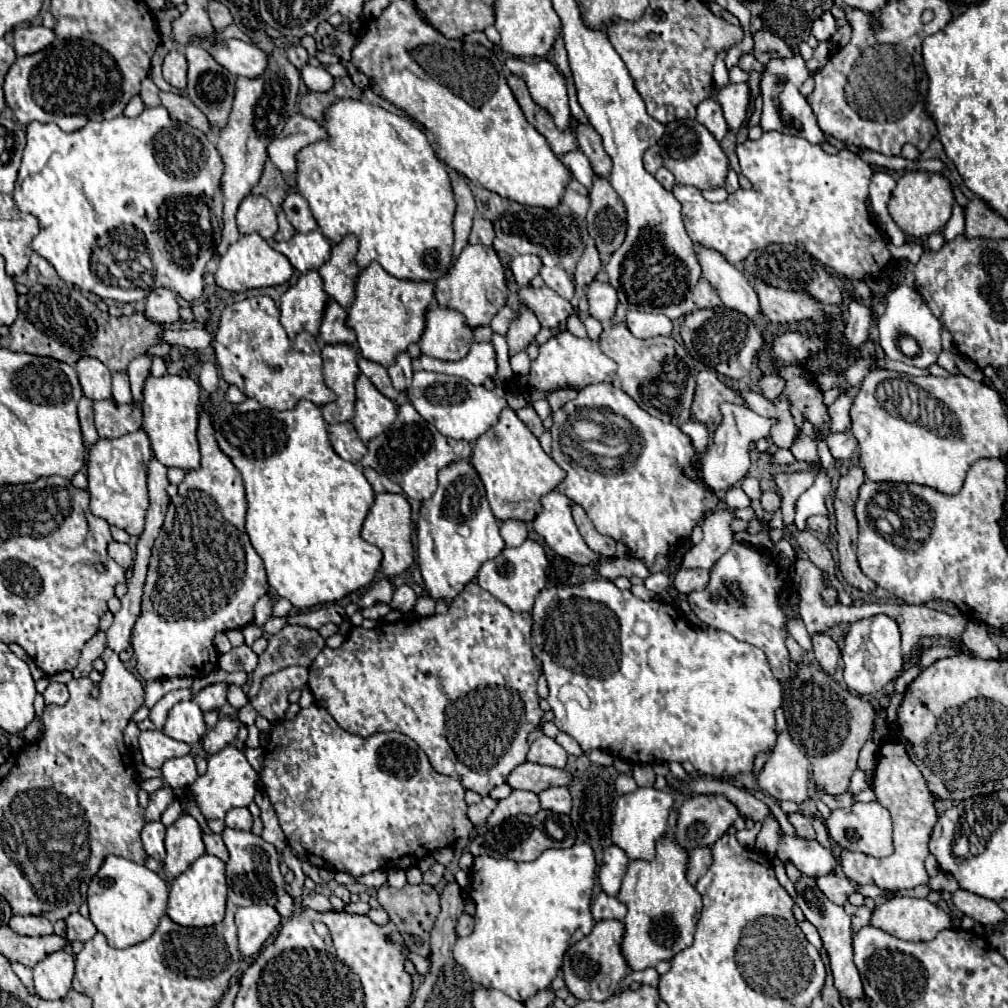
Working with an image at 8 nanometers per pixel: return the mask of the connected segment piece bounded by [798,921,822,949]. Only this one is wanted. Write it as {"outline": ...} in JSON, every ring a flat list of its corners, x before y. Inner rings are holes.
{"outline":[[800,921,798,925,800,925,800,929,804,931,806,939,808,939,816,949,820,949,820,947,822,947,822,941,820,941,820,935,816,933,816,927,814,927,812,923,808,923,808,921]]}

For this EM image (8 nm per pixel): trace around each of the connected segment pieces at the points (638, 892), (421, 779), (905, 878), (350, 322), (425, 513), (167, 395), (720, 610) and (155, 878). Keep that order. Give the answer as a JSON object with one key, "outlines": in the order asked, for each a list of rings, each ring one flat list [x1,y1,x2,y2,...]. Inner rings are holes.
{"outlines":[[[666,835,656,845,654,861,632,861,628,865,618,899,628,907,620,947,632,971,642,971,656,967,660,961,670,961,678,951,692,945,702,901,696,889,686,881,686,859,688,853,676,845,672,835]],[[310,705,298,711,298,715,290,721,280,721,272,727,270,731,270,741,264,749,264,763,262,763,262,785,266,787,266,793,270,797,270,803,278,815,280,827,286,835,286,841,292,849,298,851,298,857,302,861,312,861,314,865,332,865,336,871,346,871,352,875,364,875,370,873,372,869,378,867,378,857,384,857,388,861,392,861,394,867,400,869,408,869,412,865,416,865,424,855,442,849,442,847,452,847,458,839,468,837,468,833,472,831,472,823,466,815,466,801,464,801,464,785,448,775,440,775,432,769,426,753,406,735,402,733,376,733,370,737,360,737,360,735,352,735,348,731,344,731,334,719,332,715,320,707,320,705]],[[888,741,880,749,880,757,874,771,872,789,876,793,876,801,886,807,892,815,894,823,894,853,890,857,872,857,854,851,840,853,840,865,848,879,858,885,874,883,882,889,914,889,928,881,928,873,924,869,924,861,928,857,928,837,932,825,938,819,936,797,930,793,920,769,908,755,908,747,902,741]],[[372,261,358,273,356,297,348,307,346,325,356,333,356,341,364,359,388,367,396,353,406,351,410,343,418,343,424,333,424,313,434,303,432,281,408,281,388,275,380,263]],[[460,461,444,467,438,473,438,489,430,499,426,499,418,513,416,523,416,551,418,551,418,567,424,579,424,591,436,603,444,601,450,605,466,583,472,583,486,561,496,559,504,545,504,539,498,533,500,521,494,519,484,485,478,473,472,469,468,461],[460,525,470,527,470,535,462,537,458,533]],[[164,373,162,377,148,375,142,389,142,429,146,431,154,457,166,467,182,467,186,471,200,467,198,453,198,417,200,417,200,387,188,375]],[[734,543,722,559,714,564,710,571,709,583,702,593,688,595,692,609,708,611,712,615,700,615,704,623,714,629,726,631,738,641,746,641,762,649,768,657,770,669,778,681,786,681,790,677,788,667,788,649,784,645,784,625,788,623,788,609,778,599,778,591,784,581,778,575,776,563,770,555,752,551,740,543],[718,583,718,585,716,585]],[[116,855,104,859,102,867,90,881,86,897,90,921,106,937,108,945,120,949,136,945,154,933,160,917,166,913,166,901,168,883,158,873]]]}

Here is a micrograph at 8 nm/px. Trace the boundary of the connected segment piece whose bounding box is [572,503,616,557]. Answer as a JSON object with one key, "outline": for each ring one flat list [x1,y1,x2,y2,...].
{"outline":[[572,503,572,515,574,515,574,521,576,521,584,541,588,543,588,547,592,551,596,551,600,555,606,555,606,557,614,557,616,555,616,541,612,537,608,537,608,535,598,533,596,527,592,525,592,521,588,519,586,511,580,505]]}

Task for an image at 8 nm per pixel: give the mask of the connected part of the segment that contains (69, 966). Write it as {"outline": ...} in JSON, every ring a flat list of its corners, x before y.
{"outline":[[56,951,46,955,34,967,34,987,38,997,54,1001,62,999,72,985,74,977,74,957,66,951]]}

